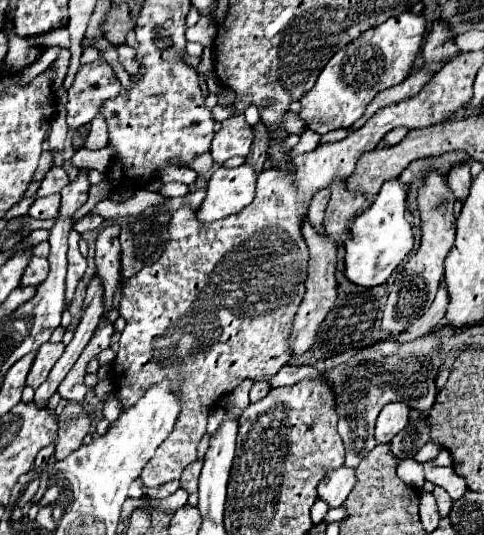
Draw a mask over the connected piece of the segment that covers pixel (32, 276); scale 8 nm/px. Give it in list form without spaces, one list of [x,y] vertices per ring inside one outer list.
[[[33,257],[29,267],[25,269],[23,277],[21,277],[21,287],[27,287],[27,285],[39,285],[41,281],[45,281],[45,275],[49,271],[49,263],[45,257]]]

